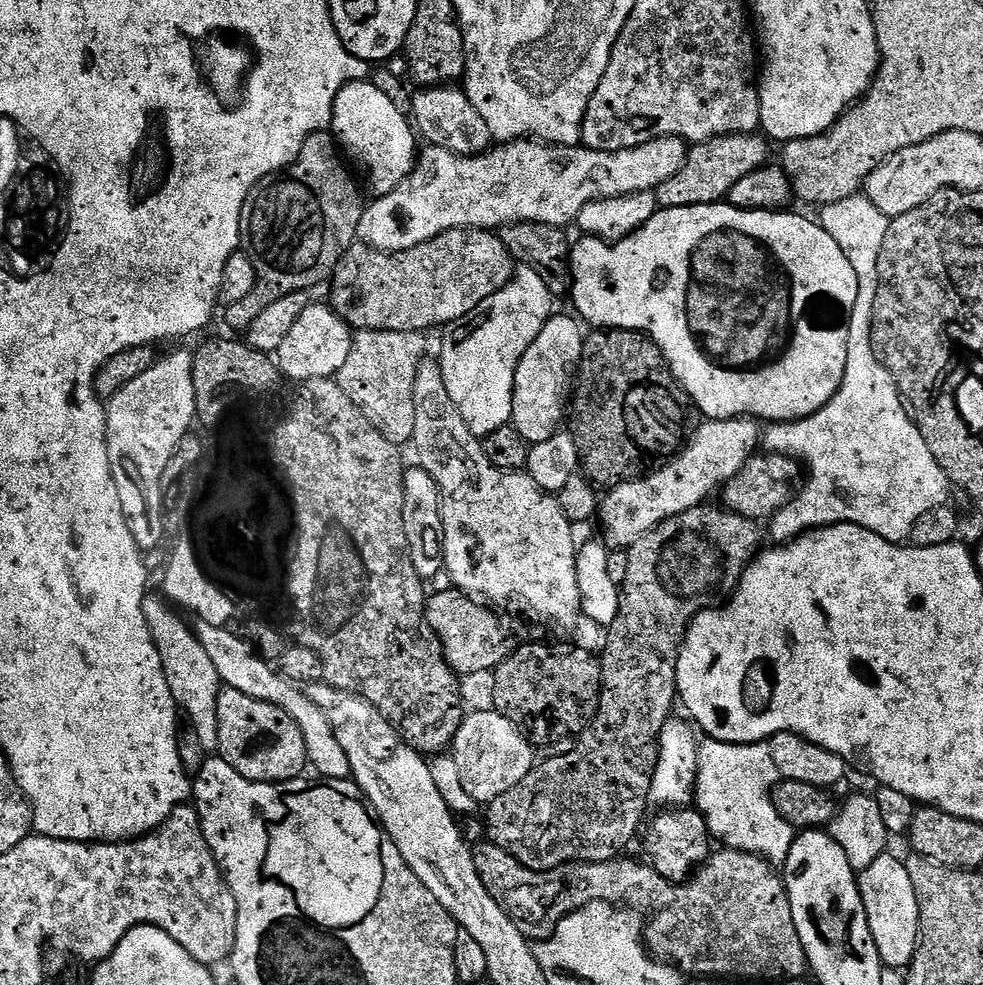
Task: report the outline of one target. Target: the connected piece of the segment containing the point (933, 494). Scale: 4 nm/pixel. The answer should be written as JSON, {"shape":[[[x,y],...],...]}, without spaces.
{"shape":[[[857,194],[850,198],[842,198],[842,202],[825,204],[819,209],[819,212],[818,223],[826,230],[826,234],[830,234],[830,238],[834,238],[834,242],[838,242],[838,246],[842,246],[842,254],[846,254],[846,258],[850,258],[850,266],[854,266],[854,274],[858,274],[858,302],[854,302],[854,310],[848,318],[846,374],[842,380],[842,386],[836,391],[832,401],[822,410],[805,418],[805,420],[776,422],[770,427],[767,427],[763,433],[762,444],[763,447],[768,447],[765,449],[767,449],[769,453],[777,456],[790,456],[806,469],[806,479],[803,481],[802,487],[793,495],[785,508],[781,508],[770,521],[772,536],[776,539],[773,541],[775,541],[777,545],[787,544],[788,541],[795,540],[797,536],[803,536],[805,532],[811,532],[813,528],[825,528],[831,524],[857,524],[866,530],[870,530],[874,534],[878,534],[882,538],[886,538],[891,544],[904,544],[905,541],[911,537],[912,531],[914,530],[914,522],[918,522],[918,518],[922,518],[922,514],[926,514],[926,510],[942,508],[949,503],[948,488],[950,489],[950,481],[948,479],[948,473],[944,472],[942,466],[938,464],[938,458],[934,458],[934,454],[930,452],[930,446],[926,446],[926,438],[922,438],[916,421],[912,419],[911,411],[906,407],[906,401],[898,390],[896,380],[892,377],[892,372],[876,357],[876,347],[872,344],[872,311],[874,310],[874,298],[878,294],[878,254],[882,254],[882,242],[886,238],[886,230],[890,223],[890,217],[886,214],[882,214],[882,210],[878,210],[878,206],[874,206],[874,202],[870,202],[867,195],[864,194]]]}

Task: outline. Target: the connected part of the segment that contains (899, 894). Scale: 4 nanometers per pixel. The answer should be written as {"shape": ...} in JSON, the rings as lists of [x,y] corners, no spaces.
{"shape":[[[885,852],[859,873],[858,883],[880,960],[887,968],[907,969],[916,953],[920,935],[920,903],[907,863],[891,852]]]}

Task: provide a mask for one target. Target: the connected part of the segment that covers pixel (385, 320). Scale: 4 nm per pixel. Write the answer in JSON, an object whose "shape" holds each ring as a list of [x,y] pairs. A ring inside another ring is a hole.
{"shape":[[[459,228],[450,230],[441,236],[435,236],[432,240],[422,242],[405,252],[380,252],[377,248],[367,246],[353,246],[345,252],[344,256],[337,264],[335,272],[330,277],[332,284],[331,307],[334,310],[342,310],[341,317],[345,320],[349,328],[353,330],[363,330],[365,332],[386,332],[386,326],[406,326],[406,322],[412,322],[412,314],[404,314],[404,304],[400,304],[400,312],[390,312],[392,308],[392,296],[394,294],[382,294],[382,276],[432,276],[432,280],[424,280],[424,292],[428,292],[428,298],[424,298],[424,308],[420,314],[420,324],[425,330],[436,328],[439,324],[451,326],[457,320],[461,320],[466,314],[470,314],[486,298],[490,298],[498,290],[502,290],[512,281],[514,271],[514,258],[506,250],[506,246],[500,241],[499,235],[488,230],[479,228]],[[352,282],[362,284],[366,292],[370,292],[372,298],[368,300],[368,306],[356,306],[352,302]]]}

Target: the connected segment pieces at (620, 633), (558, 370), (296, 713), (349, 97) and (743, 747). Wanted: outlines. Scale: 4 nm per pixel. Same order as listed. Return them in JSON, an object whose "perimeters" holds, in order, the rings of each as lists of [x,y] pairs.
{"perimeters":[[[[701,506],[691,508],[688,512],[683,512],[673,516],[670,520],[665,520],[659,527],[653,529],[643,536],[638,542],[634,542],[632,547],[627,549],[628,565],[624,568],[624,580],[622,576],[622,591],[620,594],[620,609],[618,618],[606,629],[608,641],[604,644],[604,660],[600,670],[600,708],[596,712],[596,718],[591,725],[580,733],[575,741],[576,749],[573,752],[564,752],[561,756],[552,756],[544,765],[535,769],[534,775],[526,777],[518,786],[506,790],[498,798],[494,798],[491,804],[487,805],[488,812],[488,836],[491,843],[496,844],[506,854],[518,858],[522,866],[526,866],[535,872],[545,874],[555,873],[564,867],[565,864],[601,864],[607,860],[617,859],[620,852],[636,836],[636,831],[640,828],[640,823],[644,820],[644,811],[650,808],[650,797],[652,795],[652,779],[656,773],[656,761],[660,758],[660,731],[665,721],[672,715],[672,703],[675,705],[678,700],[676,690],[676,659],[680,656],[680,645],[684,642],[684,635],[688,633],[688,625],[696,619],[700,612],[706,612],[723,605],[725,601],[735,592],[740,585],[742,574],[748,569],[749,564],[756,559],[760,544],[760,532],[755,523],[739,516],[737,512],[730,512],[723,507],[708,508]]],[[[554,314],[542,326],[538,338],[526,350],[518,362],[514,378],[514,402],[512,403],[511,423],[527,440],[529,445],[544,443],[553,439],[564,420],[564,407],[569,407],[574,392],[574,377],[577,375],[580,360],[584,357],[586,332],[575,315]]],[[[197,623],[194,628],[196,637],[202,642],[206,654],[210,654],[210,660],[214,662],[214,668],[218,670],[221,681],[227,687],[234,690],[242,690],[242,694],[250,694],[250,698],[258,698],[262,702],[270,702],[274,706],[284,708],[294,722],[302,730],[302,738],[306,738],[306,750],[308,751],[309,765],[317,768],[319,775],[325,780],[347,780],[351,777],[352,766],[346,750],[342,748],[342,742],[338,740],[330,718],[313,702],[303,687],[297,686],[287,676],[276,672],[269,661],[261,658],[254,651],[251,644],[243,635],[230,632],[227,627]]],[[[353,82],[343,88],[332,111],[330,128],[341,149],[368,171],[373,193],[394,190],[412,173],[418,159],[417,133],[410,128],[407,118],[401,115],[397,106],[373,82]]],[[[711,738],[705,741],[698,748],[694,804],[703,813],[708,831],[715,839],[722,838],[725,847],[754,853],[773,865],[781,865],[788,859],[796,830],[778,814],[772,801],[780,772],[772,772],[772,764],[760,764],[748,752],[748,744],[724,744]]]]}

